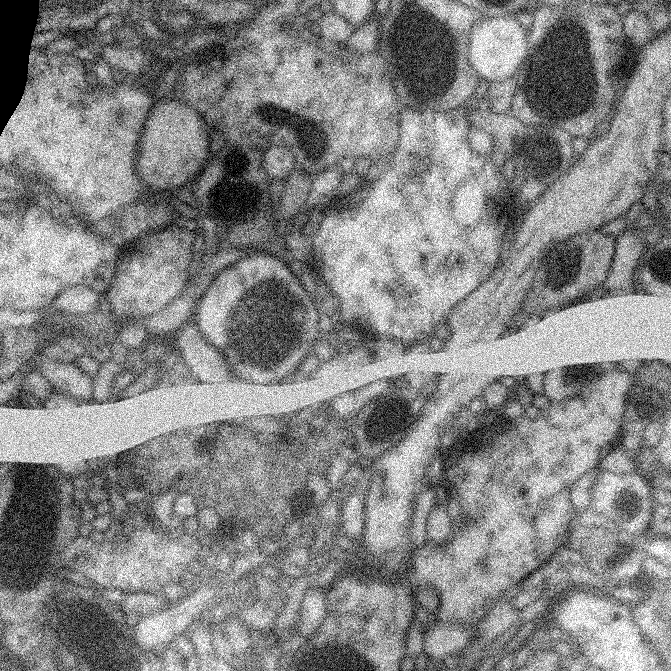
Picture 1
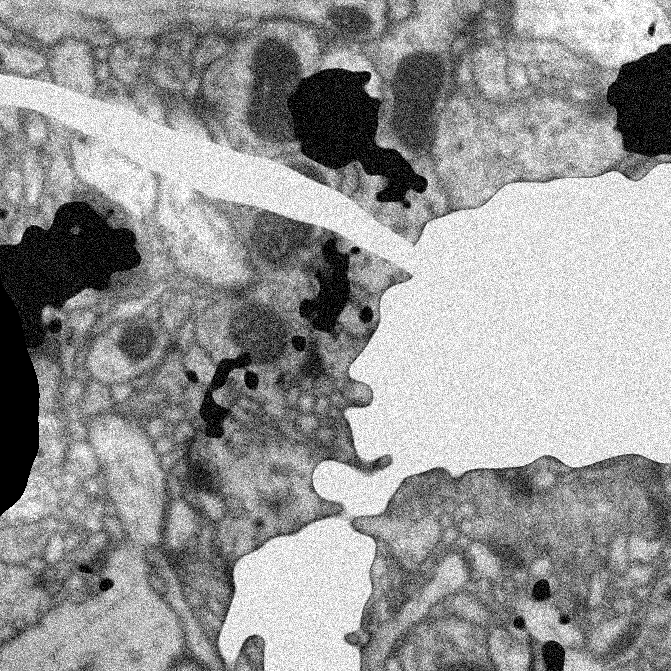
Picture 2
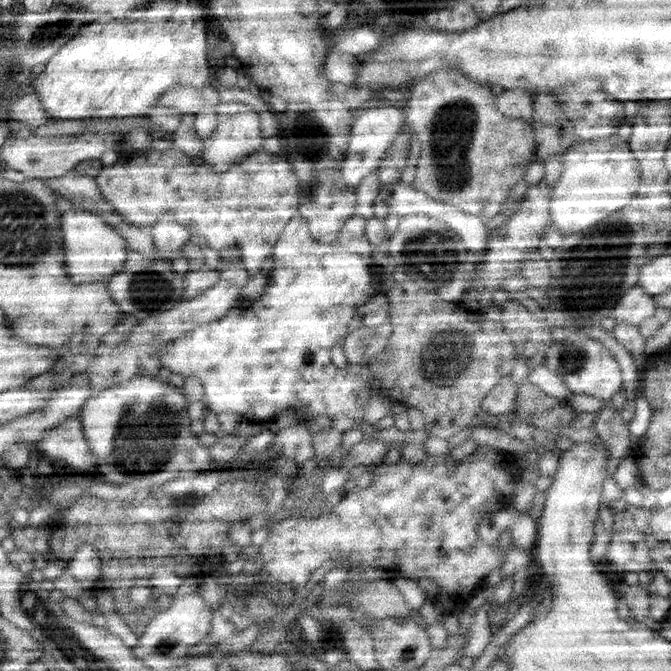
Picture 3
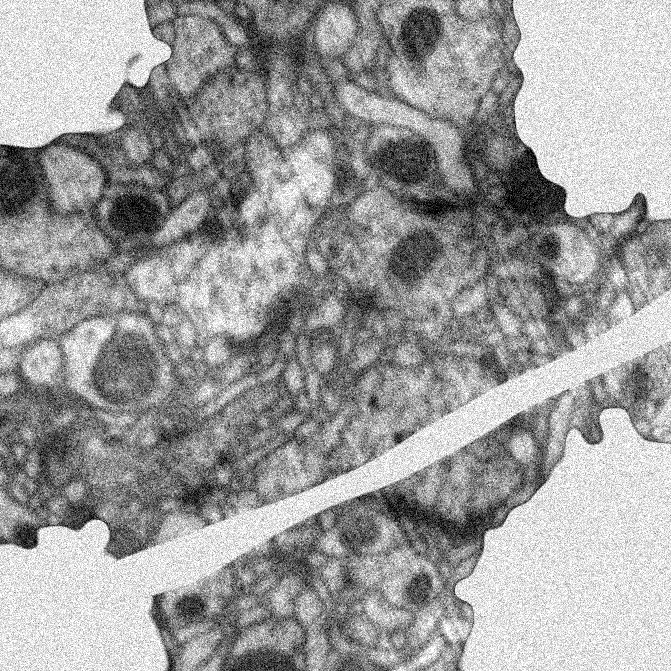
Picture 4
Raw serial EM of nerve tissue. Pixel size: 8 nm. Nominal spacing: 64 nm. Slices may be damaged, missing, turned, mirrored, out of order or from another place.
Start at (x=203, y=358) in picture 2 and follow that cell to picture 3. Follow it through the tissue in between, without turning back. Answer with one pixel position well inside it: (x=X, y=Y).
(x=502, y=401)

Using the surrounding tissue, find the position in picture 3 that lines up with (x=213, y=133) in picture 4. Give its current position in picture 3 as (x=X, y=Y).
(x=250, y=224)

